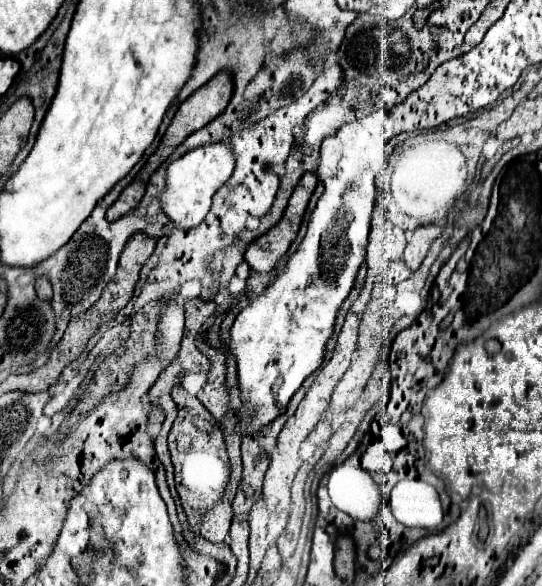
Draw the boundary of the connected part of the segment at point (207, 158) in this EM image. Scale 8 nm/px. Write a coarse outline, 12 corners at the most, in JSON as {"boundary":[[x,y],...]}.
{"boundary":[[228,142],[192,148],[168,168],[162,208],[200,224],[232,176]]}

